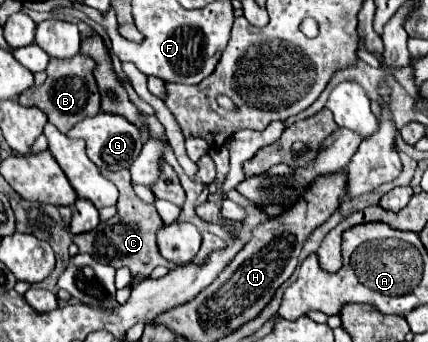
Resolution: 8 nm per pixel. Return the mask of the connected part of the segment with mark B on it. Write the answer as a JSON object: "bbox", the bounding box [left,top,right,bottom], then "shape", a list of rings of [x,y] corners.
{"bbox":[18,54,100,134],"shape":[[[76,54],[70,60],[52,58],[46,68],[46,74],[48,74],[46,82],[42,86],[32,86],[26,92],[22,92],[18,102],[22,106],[40,108],[48,116],[48,122],[66,134],[76,122],[100,112],[100,92],[92,76],[92,70],[94,70],[94,62],[82,54]]]}

